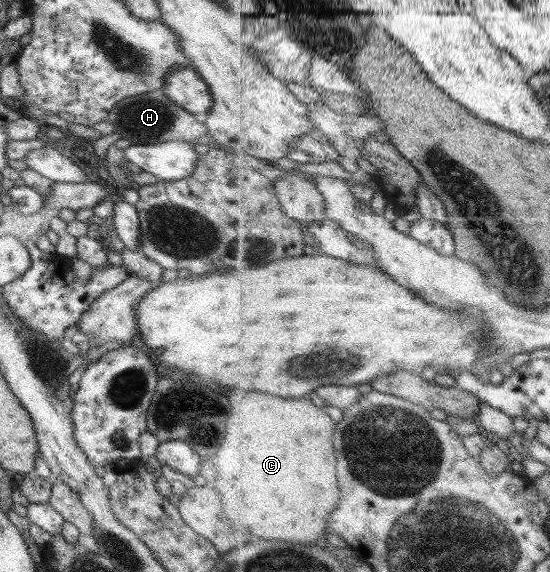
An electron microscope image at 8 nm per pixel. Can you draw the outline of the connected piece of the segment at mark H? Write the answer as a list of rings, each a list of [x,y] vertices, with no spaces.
[[[162,89],[143,92],[121,98],[106,111],[106,122],[110,122],[119,138],[131,145],[146,145],[151,143],[180,140],[192,145],[206,145],[207,128],[202,122],[196,121],[189,112],[172,102]]]

